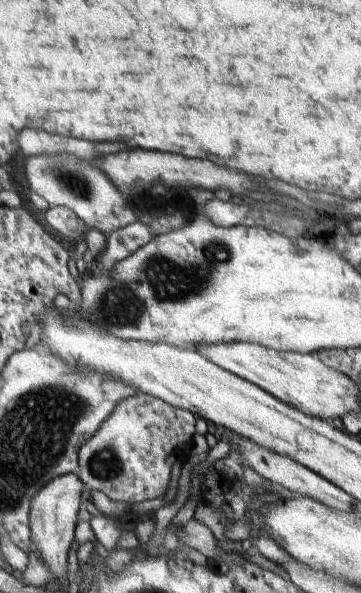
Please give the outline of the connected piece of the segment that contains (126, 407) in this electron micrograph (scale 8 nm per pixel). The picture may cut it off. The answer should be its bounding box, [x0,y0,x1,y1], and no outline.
[77,393,195,503]

